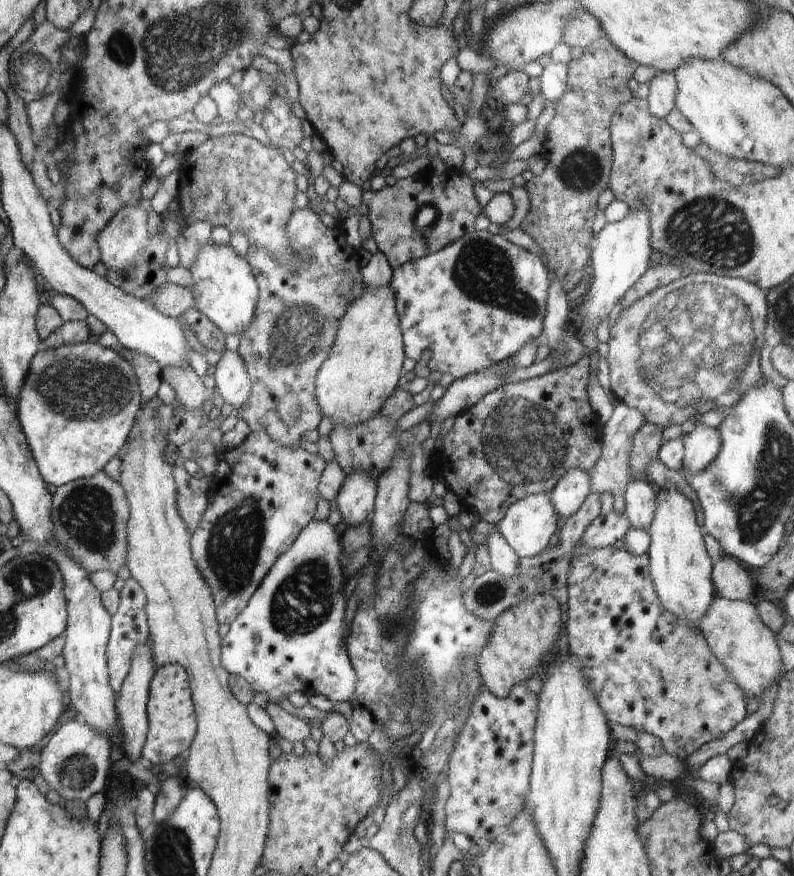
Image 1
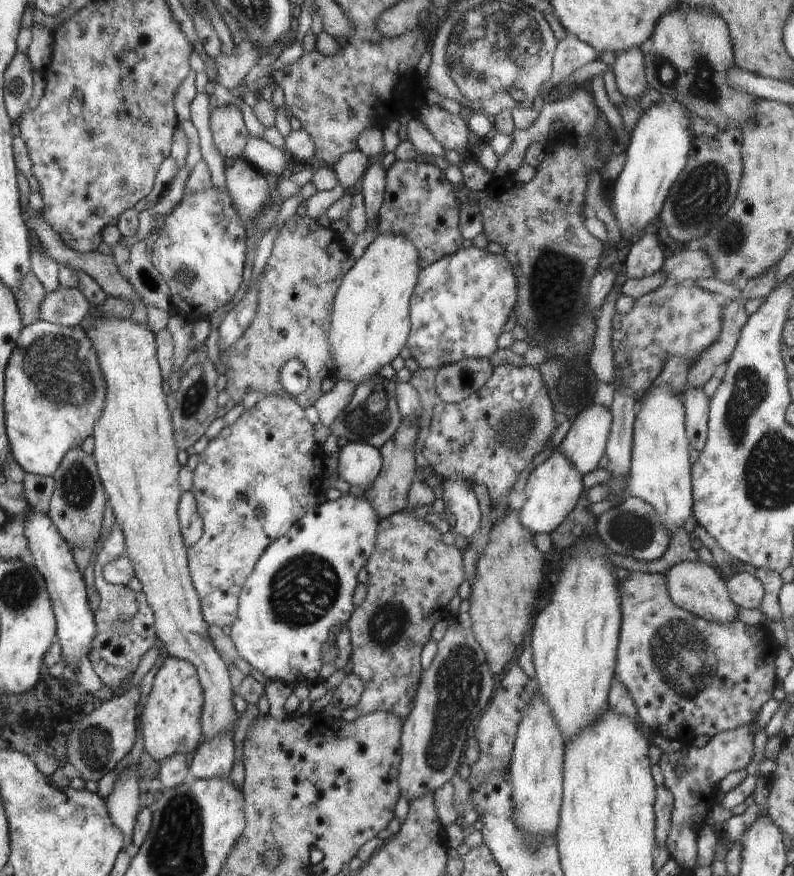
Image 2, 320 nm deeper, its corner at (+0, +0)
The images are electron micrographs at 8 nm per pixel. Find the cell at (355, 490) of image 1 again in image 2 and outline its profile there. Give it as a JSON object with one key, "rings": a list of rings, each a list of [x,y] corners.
{"rings":[[[347,441],[340,448],[337,460],[339,476],[354,486],[374,482],[383,465],[380,449],[371,444],[356,441]]]}

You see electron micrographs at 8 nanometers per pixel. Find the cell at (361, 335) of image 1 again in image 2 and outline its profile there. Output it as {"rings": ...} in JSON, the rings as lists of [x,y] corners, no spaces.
{"rings":[[[379,233],[368,245],[352,268],[344,275],[336,291],[328,333],[331,355],[335,362],[334,374],[351,383],[361,383],[378,368],[405,354],[407,338],[411,331],[409,302],[419,277],[419,254],[410,239],[398,233]]]}

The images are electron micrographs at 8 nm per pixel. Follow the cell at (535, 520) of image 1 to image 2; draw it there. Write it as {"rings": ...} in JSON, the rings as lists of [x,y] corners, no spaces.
{"rings":[[[554,449],[550,456],[533,469],[528,476],[524,488],[524,504],[519,510],[519,519],[523,527],[532,534],[548,532],[549,534],[574,510],[579,510],[584,487],[583,474],[563,453],[562,449]]]}

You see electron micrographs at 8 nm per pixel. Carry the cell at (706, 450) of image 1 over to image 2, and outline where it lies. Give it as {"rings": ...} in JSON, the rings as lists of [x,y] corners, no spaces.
{"rings":[[[703,387],[686,389],[681,395],[685,406],[685,431],[689,446],[700,452],[707,439],[709,396],[704,392]]]}

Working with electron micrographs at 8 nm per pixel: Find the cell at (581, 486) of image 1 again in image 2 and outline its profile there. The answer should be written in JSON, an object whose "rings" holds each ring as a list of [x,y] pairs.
{"rings":[[[592,403],[576,415],[569,432],[556,448],[563,450],[583,476],[604,464],[612,419],[610,408]]]}

